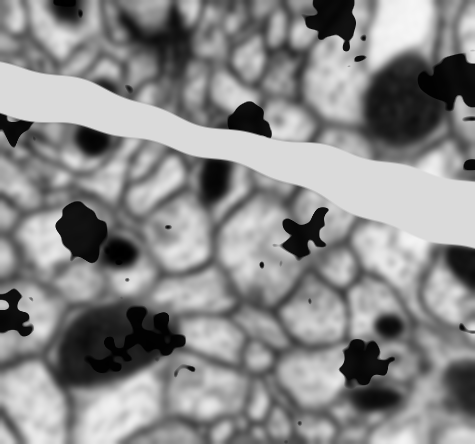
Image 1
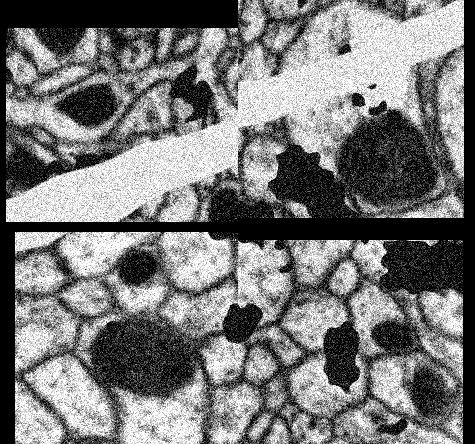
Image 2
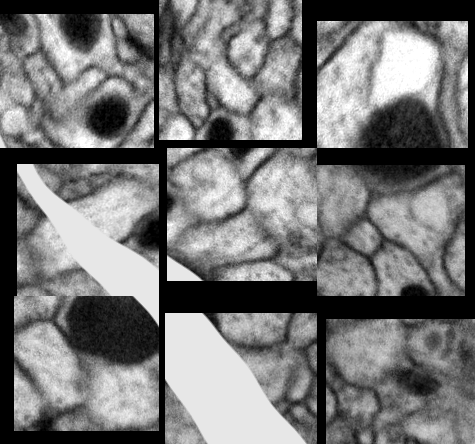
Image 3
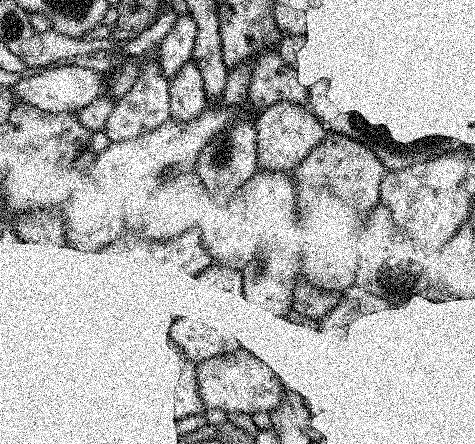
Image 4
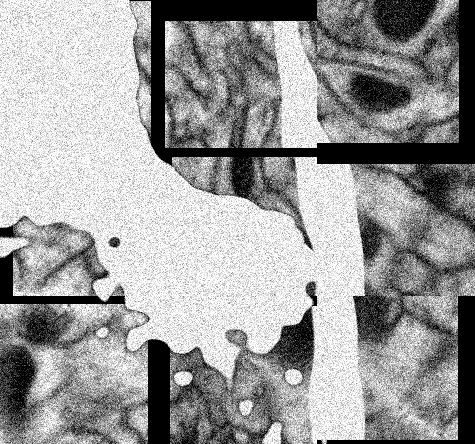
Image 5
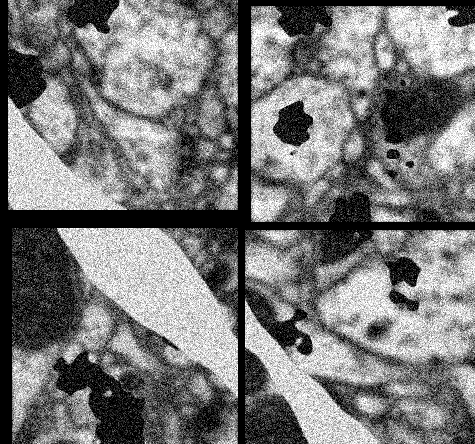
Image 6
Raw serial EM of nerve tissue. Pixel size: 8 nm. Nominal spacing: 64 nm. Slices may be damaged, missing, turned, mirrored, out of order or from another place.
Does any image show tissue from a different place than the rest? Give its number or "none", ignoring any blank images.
6

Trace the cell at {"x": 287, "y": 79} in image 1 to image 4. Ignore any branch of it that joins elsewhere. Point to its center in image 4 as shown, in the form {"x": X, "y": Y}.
{"x": 246, "y": 26}

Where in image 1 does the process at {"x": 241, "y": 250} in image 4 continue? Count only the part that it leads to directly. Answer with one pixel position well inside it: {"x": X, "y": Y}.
{"x": 259, "y": 250}

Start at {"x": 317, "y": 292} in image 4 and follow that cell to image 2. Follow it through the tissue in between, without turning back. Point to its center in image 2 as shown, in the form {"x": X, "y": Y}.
{"x": 290, "y": 354}

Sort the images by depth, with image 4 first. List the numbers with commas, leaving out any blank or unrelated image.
4, 5, 2, 3, 1

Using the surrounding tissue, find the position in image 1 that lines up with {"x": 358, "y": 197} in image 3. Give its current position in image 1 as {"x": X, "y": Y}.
{"x": 344, "y": 222}

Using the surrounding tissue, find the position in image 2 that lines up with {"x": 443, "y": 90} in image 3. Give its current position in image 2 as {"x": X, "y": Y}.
{"x": 425, "y": 109}

